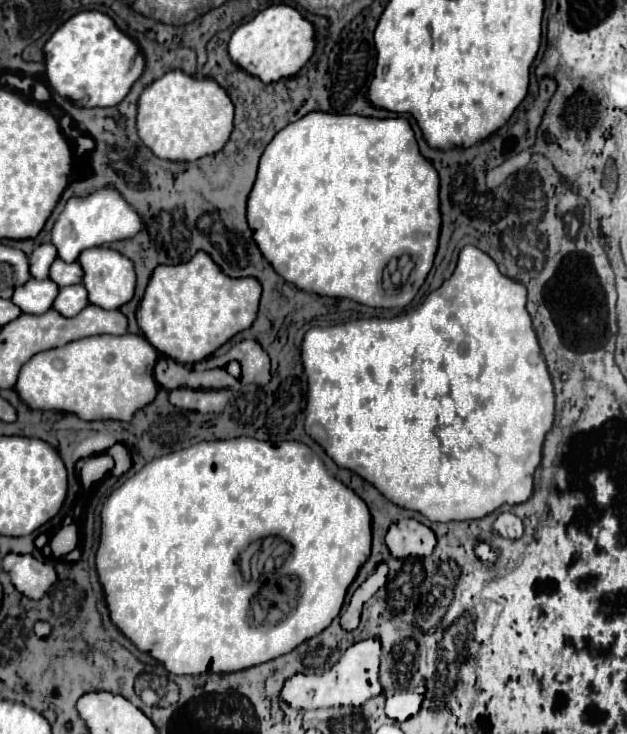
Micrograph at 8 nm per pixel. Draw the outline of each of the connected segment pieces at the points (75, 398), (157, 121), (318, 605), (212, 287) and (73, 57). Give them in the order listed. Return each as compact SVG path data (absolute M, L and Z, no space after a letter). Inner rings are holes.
M137 334L81 338L61 348L35 354L21 368L15 388L31 408L71 412L83 420L127 422L157 396L157 382L153 378L157 356L157 350Z
M171 70L139 96L137 130L145 146L165 160L199 160L219 152L233 130L235 106L229 94L213 78L195 78L181 70Z
M239 436L239 438L231 438L231 440L213 440L213 442L197 442L197 444L193 444L193 446L189 446L189 448L183 448L183 450L179 450L179 452L171 452L171 454L165 454L165 456L161 456L161 458L155 458L155 460L151 460L151 462L147 462L147 464L145 464L145 466L143 466L143 468L141 468L141 470L139 470L139 472L137 472L137 474L135 474L135 476L131 476L131 478L129 478L129 480L127 480L127 482L123 482L123 484L121 484L121 486L119 486L119 488L117 488L117 490L113 490L113 492L111 492L111 496L109 496L109 498L107 498L107 500L105 500L105 504L103 504L103 510L101 510L101 522L103 522L103 528L101 528L101 542L99 542L99 550L97 550L97 558L95 558L95 562L97 562L97 574L99 574L99 580L101 580L101 584L103 584L103 590L105 590L105 596L107 596L107 606L109 606L109 610L111 610L111 620L113 620L113 622L115 622L115 624L117 624L117 626L119 626L119 630L121 630L121 632L123 632L123 634L125 634L125 636L127 636L127 638L129 638L129 640L131 640L131 642L133 642L133 644L135 644L135 646L137 646L137 648L139 648L139 650L141 650L141 652L149 652L149 654L151 654L151 656L153 656L153 658L155 658L155 660L159 660L159 662L163 662L163 664L165 664L165 668L167 668L167 670L169 670L169 672L171 672L171 674L179 674L179 676L181 676L181 674L189 674L189 676L195 676L195 674L203 674L203 672L207 672L207 670L209 670L209 672L217 672L217 674L229 674L229 672L237 672L237 670L245 670L245 668L251 668L251 666L257 666L257 664L263 664L263 662L269 662L269 660L273 660L273 658L277 658L277 656L281 656L281 654L287 654L287 652L291 652L291 650L293 650L293 648L297 648L297 646L299 646L299 644L301 644L301 642L305 642L305 640L307 640L307 638L313 638L313 636L315 636L315 634L319 634L319 632L323 632L323 630L325 630L325 628L327 628L327 626L329 626L329 624L331 624L331 620L333 620L333 618L335 618L335 616L337 616L337 614L339 614L339 610L341 610L341 606L343 606L343 600L345 600L345 594L347 594L347 588L349 588L349 586L351 586L351 582L353 582L353 580L355 580L355 576L357 576L357 572L359 572L359 568L361 568L361 566L363 566L363 564L365 564L365 560L367 560L367 558L369 558L369 554L371 554L371 514L369 514L369 508L367 508L367 504L365 504L365 502L363 502L363 500L361 500L361 498L359 498L359 496L357 496L357 494L355 494L355 492L353 492L353 490L349 490L349 488L347 488L347 486L345 486L345 484L343 484L343 482L341 482L341 480L337 480L337 478L333 478L333 476L331 476L331 474L329 474L329 472L327 472L327 468L325 468L325 466L323 466L323 462L321 462L321 458L319 458L319 456L317 456L317 454L315 454L315 452L313 452L313 450L311 450L311 448L309 448L309 446L307 446L307 444L301 444L301 442L283 442L283 444L271 444L271 442L265 442L265 440L257 440L257 438L247 438L247 436ZM275 536L279 536L279 538L283 538L283 540L285 540L285 542L289 542L289 544L291 544L291 554L289 554L289 558L287 558L287 560L289 560L289 562L283 562L283 564L281 564L281 568L279 568L279 570L275 570L275 552L279 552L279 550L277 550L277 546L275 546L275 544L277 544L277 542L279 542L279 538L275 538ZM273 570L275 570L275 572L277 572L277 578L279 578L279 574L283 574L283 578L285 578L285 582L289 582L289 584L283 584L283 582L281 582L281 580L277 580L277 584L275 584L275 586L277 586L277 590L279 590L279 600L283 600L283 602L285 602L285 604L281 604L281 606L277 606L277 608L279 608L279 616L277 616L277 620L279 620L279 618L283 618L283 620L281 620L281 622L277 622L277 624L273 624L273 626L271 626L271 624L259 624L259 626L255 626L255 624L253 624L253 626L251 626L251 624L249 624L249 618L247 618L247 614L249 614L249 612L247 612L247 610L249 610L249 604L251 604L251 598L253 598L253 596L255 596L255 590L253 590L253 586L251 586L251 584L247 584L247 582L251 582L251 578L275 578L275 576L273 576L273 574L275 574L275 572L273 572Z
M199 250L189 262L153 270L137 310L137 324L159 352L177 362L195 364L255 322L261 292L257 278L229 278L207 252Z
M85 10L69 18L49 38L43 52L45 52L45 64L47 64L47 80L53 86L53 90L87 108L117 106L129 94L131 86L135 84L135 80L141 76L145 68L145 56L139 52L139 46L117 28L111 16L97 12L97 10Z

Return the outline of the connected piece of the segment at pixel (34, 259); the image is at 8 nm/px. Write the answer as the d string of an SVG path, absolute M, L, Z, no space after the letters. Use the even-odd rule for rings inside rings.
M41 244L37 246L31 256L29 256L29 264L31 264L31 276L33 278L47 278L49 276L49 266L53 264L53 260L57 258L57 250L53 244Z

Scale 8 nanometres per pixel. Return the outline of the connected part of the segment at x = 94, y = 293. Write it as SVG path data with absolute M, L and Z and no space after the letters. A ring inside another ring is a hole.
M99 246L99 248L89 248L83 250L79 256L79 264L85 270L85 278L83 278L83 286L89 292L89 302L107 310L115 310L125 306L131 298L133 298L133 290L135 290L135 270L133 270L133 262L129 258L125 258L123 254L119 254L117 250Z

